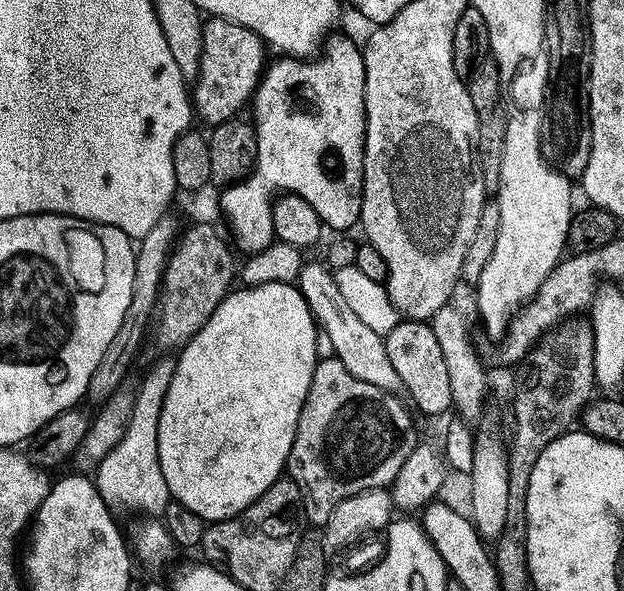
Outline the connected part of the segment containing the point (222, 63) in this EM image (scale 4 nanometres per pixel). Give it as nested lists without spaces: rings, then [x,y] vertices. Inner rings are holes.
[[[208,17],[203,23],[203,39],[201,40],[201,64],[199,74],[195,77],[195,110],[203,122],[208,122],[208,127],[220,126],[222,122],[232,121],[235,114],[243,105],[252,101],[255,89],[259,87],[259,80],[263,77],[265,63],[268,61],[265,43],[258,35],[233,20]]]

